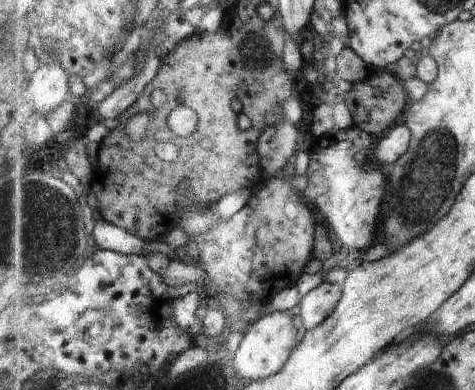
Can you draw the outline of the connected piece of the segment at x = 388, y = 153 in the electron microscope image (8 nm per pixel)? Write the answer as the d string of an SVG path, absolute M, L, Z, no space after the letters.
M399 124L391 132L389 136L385 136L377 148L377 156L383 164L397 164L407 155L411 148L413 140L413 131L407 124Z

